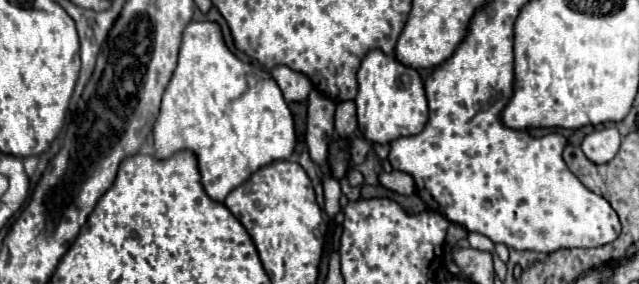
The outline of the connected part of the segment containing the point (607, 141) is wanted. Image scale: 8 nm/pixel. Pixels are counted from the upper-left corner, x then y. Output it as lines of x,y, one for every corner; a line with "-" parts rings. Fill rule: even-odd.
604,127
604,129
594,131
584,137
582,151
592,163
598,163
598,165
608,163
618,153
620,141
622,141
622,137
616,127

